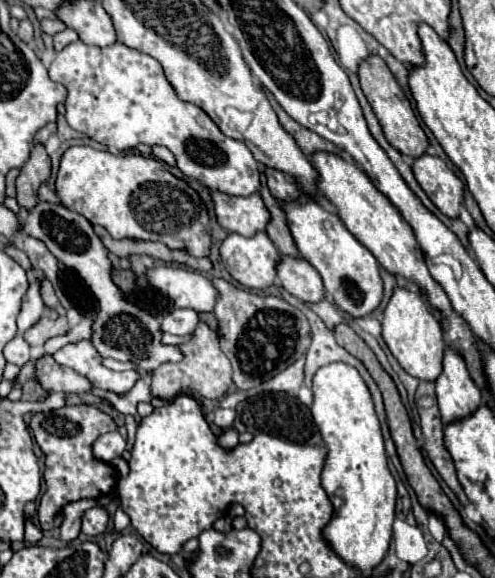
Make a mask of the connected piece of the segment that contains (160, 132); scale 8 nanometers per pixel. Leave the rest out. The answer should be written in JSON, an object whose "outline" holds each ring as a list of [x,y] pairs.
{"outline":[[[77,40],[57,52],[49,68],[51,80],[69,90],[69,112],[65,112],[65,118],[77,132],[117,150],[131,150],[141,142],[167,146],[179,170],[211,190],[231,196],[249,196],[261,190],[259,162],[251,150],[243,142],[227,138],[199,106],[179,100],[161,64],[149,54],[127,48],[121,42],[101,48]]]}

